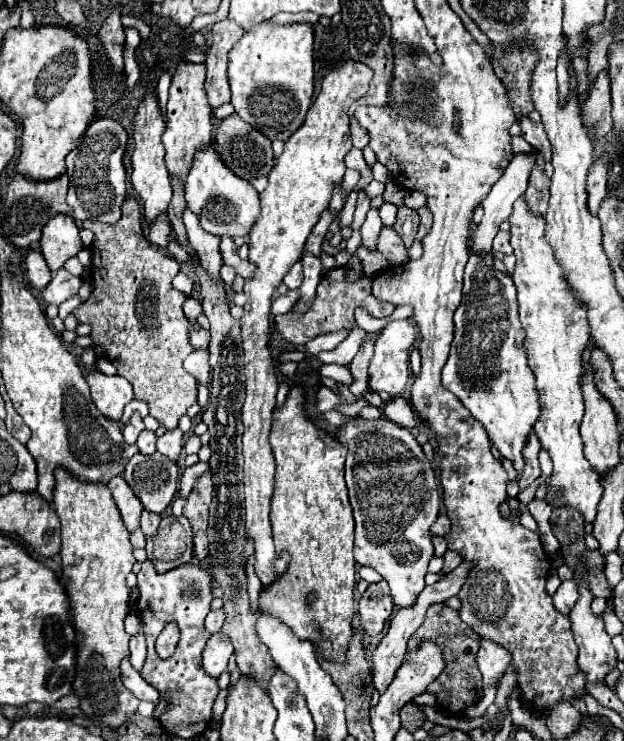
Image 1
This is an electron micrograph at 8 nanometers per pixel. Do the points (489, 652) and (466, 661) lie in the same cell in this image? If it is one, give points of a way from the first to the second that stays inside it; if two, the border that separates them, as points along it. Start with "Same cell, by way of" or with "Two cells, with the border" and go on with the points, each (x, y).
Two cells, with the border (468, 718), (467, 713), (473, 707), (476, 707), (476, 704), (482, 699), (483, 682), (476, 660), (478, 650), (480, 649), (481, 637)

